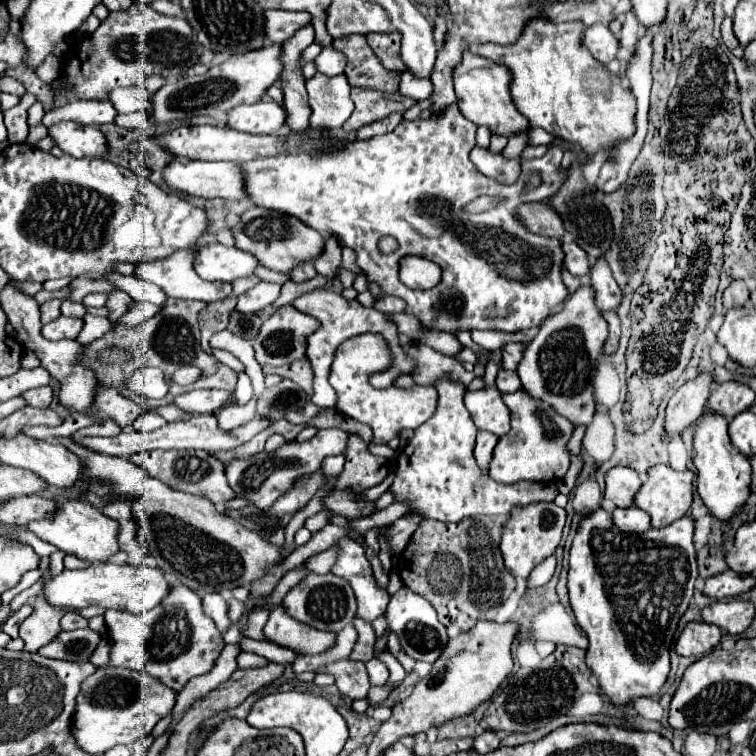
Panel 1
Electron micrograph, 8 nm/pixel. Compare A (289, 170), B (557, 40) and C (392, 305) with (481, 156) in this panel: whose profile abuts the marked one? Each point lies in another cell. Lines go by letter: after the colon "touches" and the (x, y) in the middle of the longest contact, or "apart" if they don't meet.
A: touches (490, 176)
B: apart
C: apart

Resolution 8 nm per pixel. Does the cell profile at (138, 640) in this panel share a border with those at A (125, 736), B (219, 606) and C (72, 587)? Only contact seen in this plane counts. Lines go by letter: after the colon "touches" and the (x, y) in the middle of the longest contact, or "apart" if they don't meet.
A: touches (146, 673)
B: touches (211, 618)
C: touches (152, 608)

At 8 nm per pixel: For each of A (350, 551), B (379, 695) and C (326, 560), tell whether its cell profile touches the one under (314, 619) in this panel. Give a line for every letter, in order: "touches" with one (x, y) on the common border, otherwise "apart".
A: touches (350, 587)
B: apart
C: touches (319, 573)

